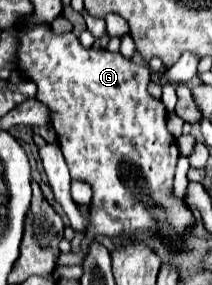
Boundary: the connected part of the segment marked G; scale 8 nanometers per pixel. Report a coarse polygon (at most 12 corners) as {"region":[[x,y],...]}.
{"region":[[48,23],[20,31],[90,237],[194,217],[150,69]]}

